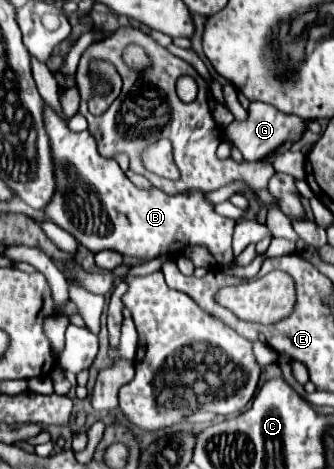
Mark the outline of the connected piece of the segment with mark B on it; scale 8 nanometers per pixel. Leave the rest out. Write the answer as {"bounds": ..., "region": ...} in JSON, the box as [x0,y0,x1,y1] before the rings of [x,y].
{"bounds":[44,103,234,267],"region":[[[46,103],[44,105],[44,127],[50,137],[52,147],[52,161],[56,163],[56,195],[52,197],[50,207],[44,209],[46,217],[56,223],[60,229],[68,231],[76,237],[78,243],[88,247],[90,251],[114,249],[124,253],[126,257],[150,261],[162,253],[178,253],[186,245],[206,245],[210,253],[216,257],[218,265],[230,267],[234,261],[232,253],[232,233],[234,233],[234,219],[222,217],[214,213],[214,207],[204,199],[200,191],[188,191],[178,195],[168,195],[156,187],[152,189],[138,189],[120,169],[120,165],[112,159],[104,159],[98,149],[96,141],[88,131],[74,133],[66,127],[66,121]]]}

